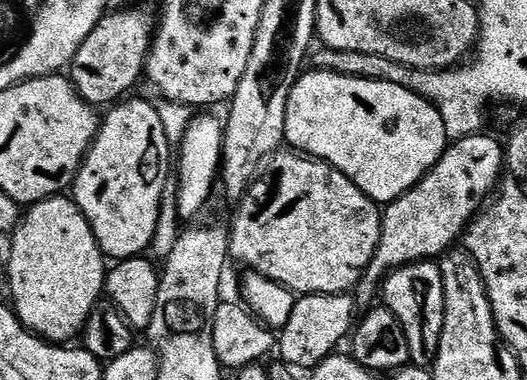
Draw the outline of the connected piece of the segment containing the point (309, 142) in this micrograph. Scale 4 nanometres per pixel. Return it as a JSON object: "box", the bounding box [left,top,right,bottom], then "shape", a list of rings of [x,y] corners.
{"box":[285,69,449,205],"shape":[[[314,69],[300,74],[289,93],[285,133],[294,150],[333,165],[380,205],[413,189],[449,146],[441,113],[417,93],[396,83]]]}

